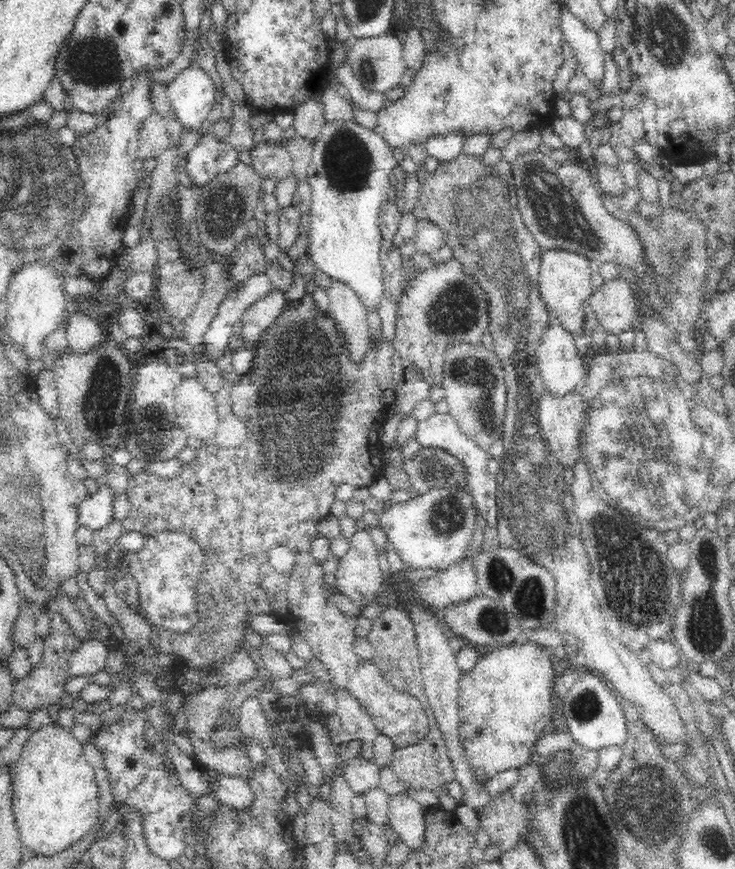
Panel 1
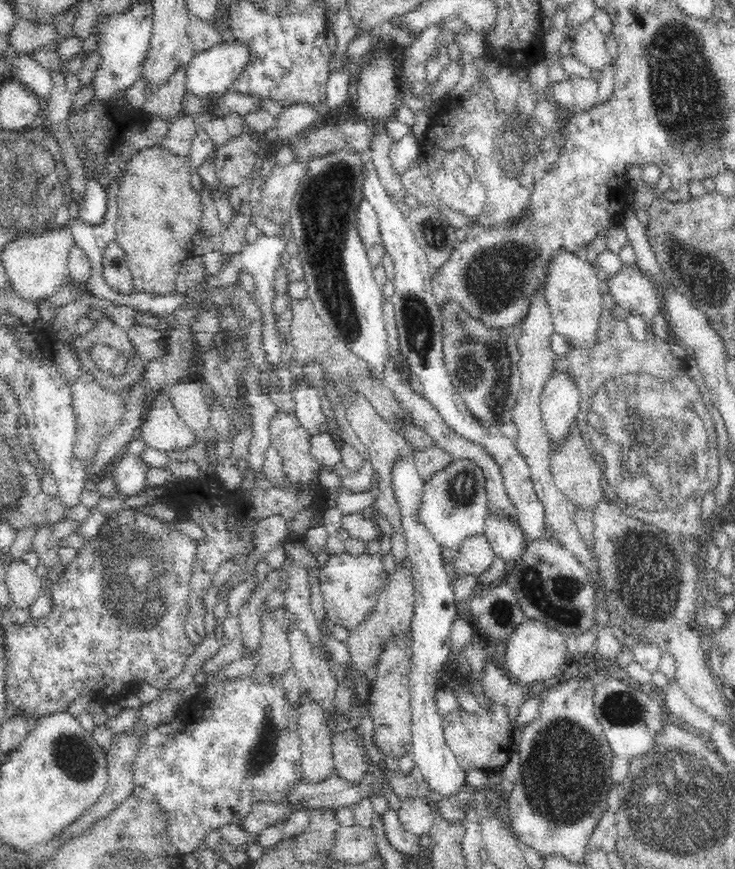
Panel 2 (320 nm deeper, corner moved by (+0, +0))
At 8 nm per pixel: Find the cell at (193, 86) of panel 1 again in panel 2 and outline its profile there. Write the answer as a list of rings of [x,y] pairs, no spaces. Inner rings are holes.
[[[235,40],[212,47],[196,53],[185,70],[185,89],[204,101],[222,96],[241,75],[249,58],[248,49]]]

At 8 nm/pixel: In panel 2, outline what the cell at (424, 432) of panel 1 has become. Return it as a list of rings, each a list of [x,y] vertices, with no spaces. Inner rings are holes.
[[[492,509],[486,513],[483,534],[491,544],[495,556],[502,558],[507,565],[513,564],[513,560],[523,553],[527,543],[517,517],[494,513]]]

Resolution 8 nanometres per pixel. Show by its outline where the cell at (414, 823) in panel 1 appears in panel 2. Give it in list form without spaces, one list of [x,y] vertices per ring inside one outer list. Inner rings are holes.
[[[420,797],[408,798],[401,803],[397,813],[402,826],[414,836],[428,834],[434,826],[434,815],[426,800]]]

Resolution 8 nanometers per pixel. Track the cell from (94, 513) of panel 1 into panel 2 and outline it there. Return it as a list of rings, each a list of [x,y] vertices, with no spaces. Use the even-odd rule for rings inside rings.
[[[125,452],[114,461],[106,475],[114,477],[116,495],[127,499],[145,488],[147,468],[140,456]]]

